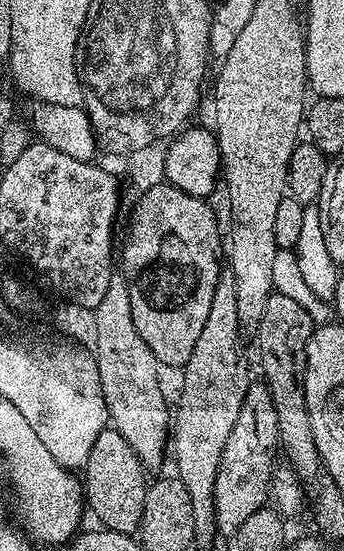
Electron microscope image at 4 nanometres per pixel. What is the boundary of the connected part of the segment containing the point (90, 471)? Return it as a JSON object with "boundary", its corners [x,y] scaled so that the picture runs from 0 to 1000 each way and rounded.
{"boundary":[[[314,773],[282,789],[256,824],[256,838],[238,851],[241,906],[259,931],[265,926],[299,960],[369,971],[398,967],[430,884],[419,862],[422,855],[392,820],[343,782]]]}

